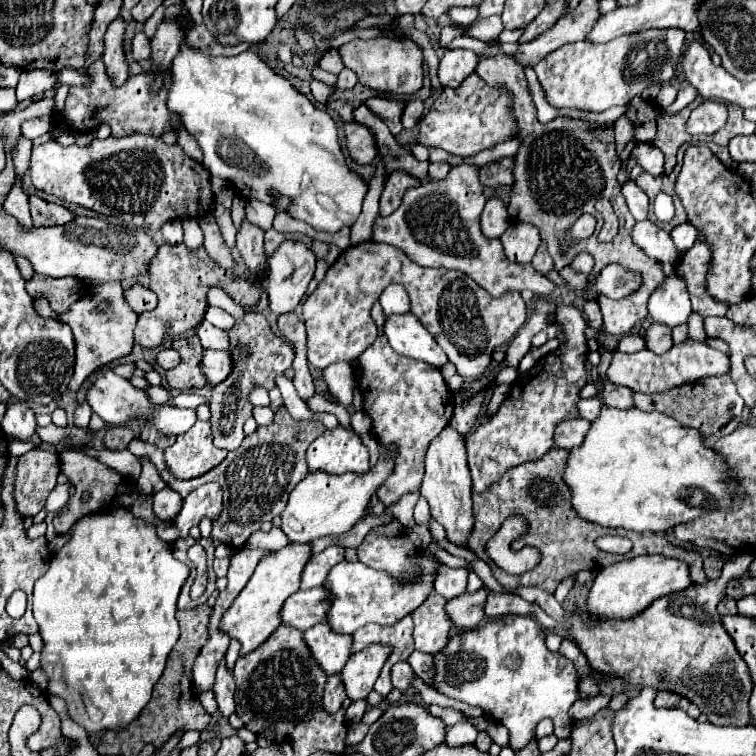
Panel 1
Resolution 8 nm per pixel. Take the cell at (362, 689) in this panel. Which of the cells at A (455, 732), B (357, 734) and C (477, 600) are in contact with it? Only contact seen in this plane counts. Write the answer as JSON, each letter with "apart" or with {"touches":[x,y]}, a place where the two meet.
{"A":"apart","B":"apart","C":"apart"}

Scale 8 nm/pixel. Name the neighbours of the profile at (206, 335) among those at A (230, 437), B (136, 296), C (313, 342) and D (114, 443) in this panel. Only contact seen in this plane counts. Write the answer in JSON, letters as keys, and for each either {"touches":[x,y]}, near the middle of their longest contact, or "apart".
{"A":{"touches":[227,339]},"B":"apart","C":"apart","D":"apart"}

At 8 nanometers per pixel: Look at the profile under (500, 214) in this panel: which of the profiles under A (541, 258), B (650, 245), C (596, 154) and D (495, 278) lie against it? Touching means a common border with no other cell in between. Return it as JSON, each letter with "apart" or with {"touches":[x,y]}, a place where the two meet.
{"A":"apart","B":"apart","C":{"touches":[508,214]},"D":{"touches":[480,225]}}

